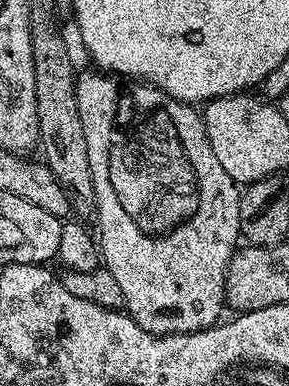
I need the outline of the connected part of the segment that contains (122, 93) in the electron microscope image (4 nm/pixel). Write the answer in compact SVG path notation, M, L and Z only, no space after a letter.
M100 70L85 71L76 76L77 108L79 121L83 121L83 133L87 137L87 157L91 161L91 177L93 178L93 201L99 233L99 250L103 265L115 277L119 289L123 293L123 307L132 319L147 333L152 335L190 335L192 331L203 331L214 326L222 318L221 307L225 302L225 271L239 243L241 222L239 221L239 201L241 191L239 185L219 165L215 153L211 149L211 141L205 132L205 120L196 106L180 103L172 99L166 91L154 87L152 83L122 77Z

